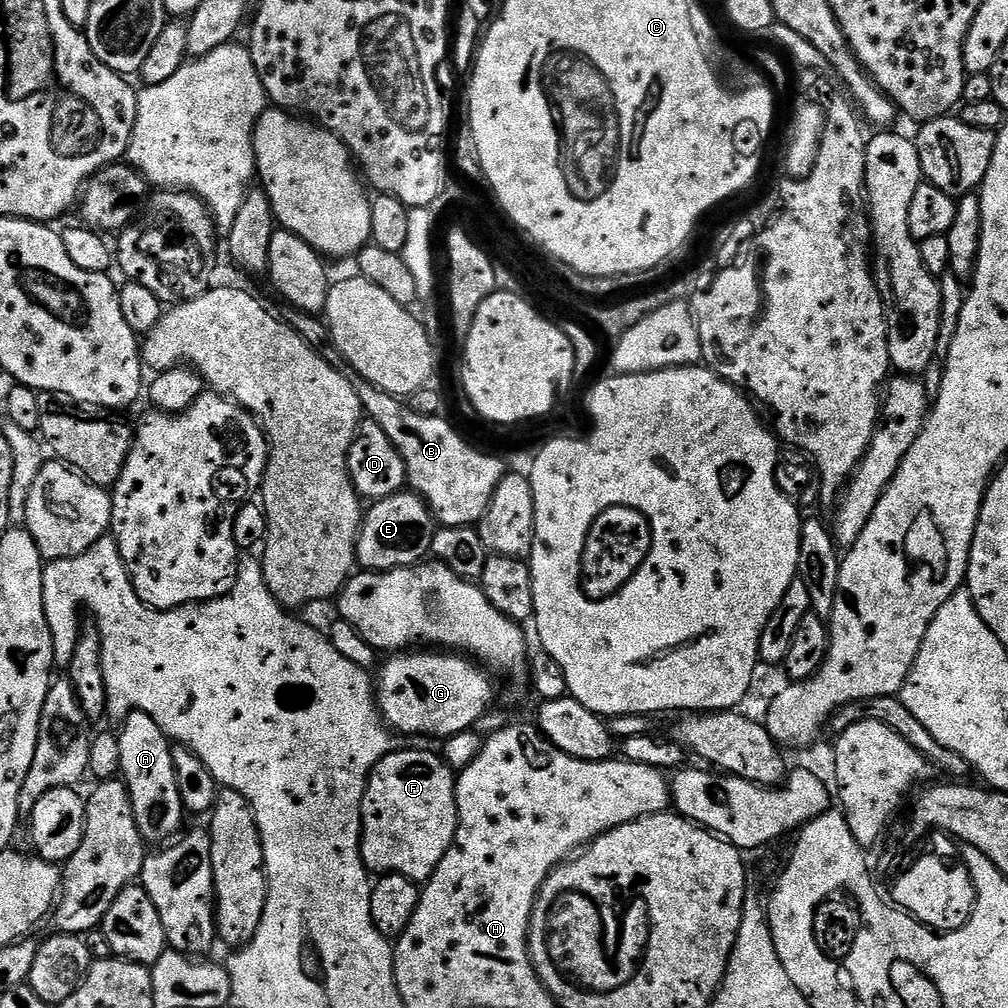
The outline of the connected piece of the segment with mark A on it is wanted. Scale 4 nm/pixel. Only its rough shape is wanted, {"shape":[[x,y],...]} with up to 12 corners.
{"shape":[[145,712],[118,728],[120,776],[146,842],[186,819],[172,744]]}

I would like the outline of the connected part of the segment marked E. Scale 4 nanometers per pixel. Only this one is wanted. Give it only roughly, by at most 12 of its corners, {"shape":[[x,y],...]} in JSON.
{"shape":[[411,490],[363,513],[356,564],[389,572],[431,553],[434,517]]}

